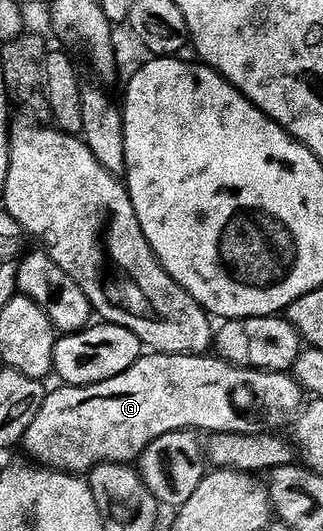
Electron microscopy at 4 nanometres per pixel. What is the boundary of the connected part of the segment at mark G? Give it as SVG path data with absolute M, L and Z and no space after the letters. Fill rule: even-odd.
M155 352L141 353L138 360L134 360L134 364L130 364L130 368L126 368L126 372L122 372L118 376L110 376L110 380L98 380L98 384L86 384L85 386L66 386L57 385L57 390L49 389L44 396L42 408L38 408L38 416L34 416L34 420L30 424L30 428L26 428L22 439L22 447L29 454L33 463L46 466L49 470L63 470L66 474L83 475L85 472L97 466L99 462L127 462L139 459L140 454L146 447L158 436L162 436L166 432L174 432L175 430L191 430L211 432L238 432L239 434L263 434L265 432L275 431L280 425L287 423L296 417L302 405L302 391L300 385L296 383L291 373L282 370L255 370L254 368L246 368L245 366L235 366L224 361L219 356L211 356L208 358L207 353L202 354L157 354Z

